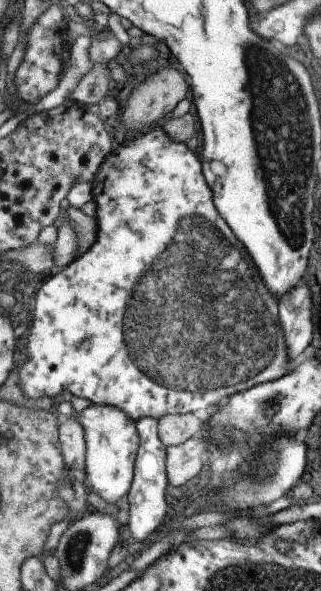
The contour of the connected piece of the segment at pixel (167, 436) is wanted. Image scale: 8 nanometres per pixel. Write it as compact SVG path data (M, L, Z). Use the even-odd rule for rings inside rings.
M191 413L162 415L157 421L158 439L165 445L175 446L197 436L203 422Z

